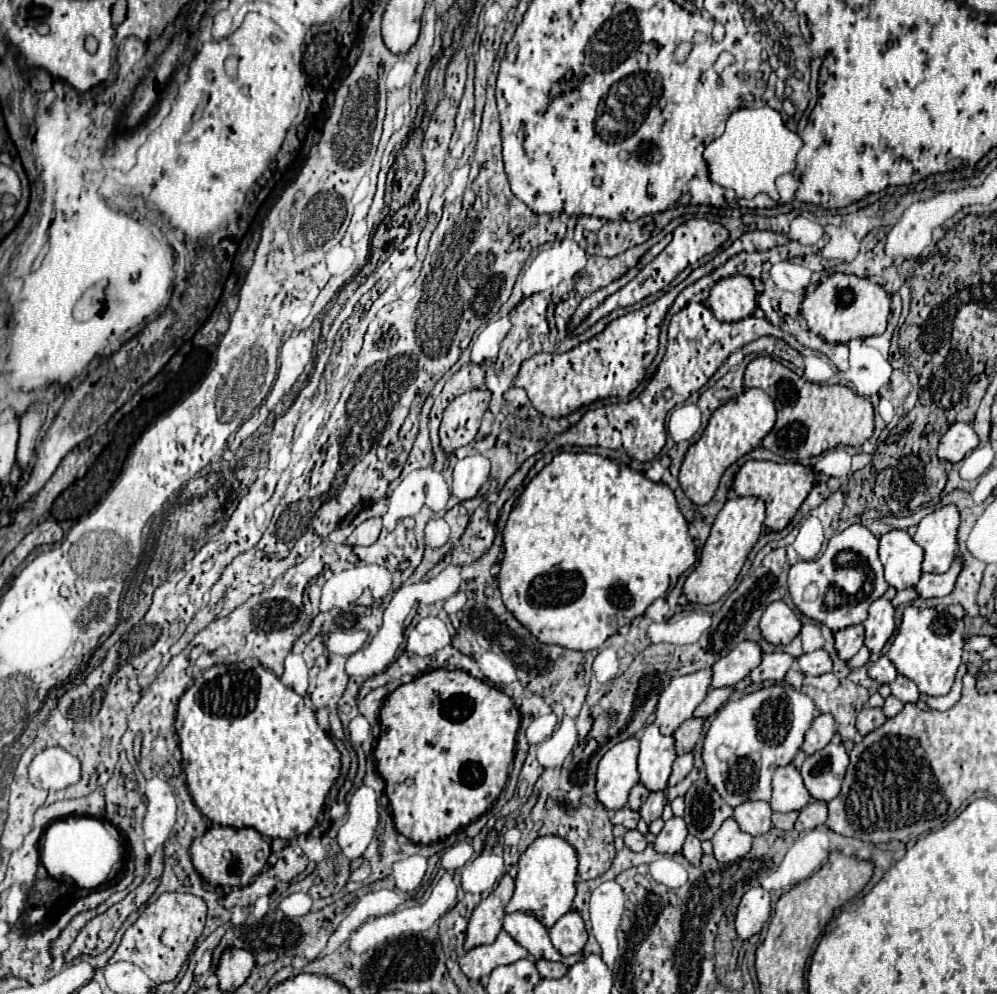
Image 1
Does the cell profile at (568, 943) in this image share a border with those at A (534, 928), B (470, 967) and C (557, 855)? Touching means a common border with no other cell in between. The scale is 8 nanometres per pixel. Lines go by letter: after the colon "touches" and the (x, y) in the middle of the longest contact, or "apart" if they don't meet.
A: touches (553, 945)
B: apart
C: touches (558, 918)

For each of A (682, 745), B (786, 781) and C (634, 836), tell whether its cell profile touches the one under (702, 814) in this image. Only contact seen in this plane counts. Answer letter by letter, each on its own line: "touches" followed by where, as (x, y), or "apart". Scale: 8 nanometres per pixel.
A: apart
B: apart
C: apart

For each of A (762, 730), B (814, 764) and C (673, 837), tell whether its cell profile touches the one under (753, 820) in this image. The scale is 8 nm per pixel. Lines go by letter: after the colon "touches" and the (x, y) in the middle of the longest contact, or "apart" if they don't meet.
A: touches (751, 801)
B: apart
C: apart

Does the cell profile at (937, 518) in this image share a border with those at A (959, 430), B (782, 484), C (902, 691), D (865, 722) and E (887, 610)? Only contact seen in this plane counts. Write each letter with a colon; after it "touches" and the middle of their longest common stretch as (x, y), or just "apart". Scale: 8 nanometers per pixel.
A: apart
B: apart
C: apart
D: apart
E: apart

